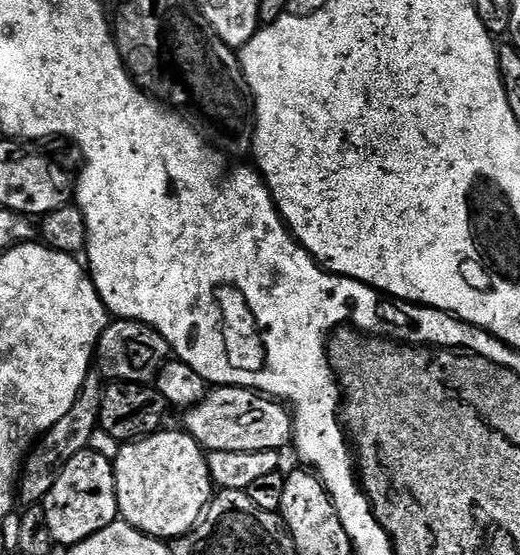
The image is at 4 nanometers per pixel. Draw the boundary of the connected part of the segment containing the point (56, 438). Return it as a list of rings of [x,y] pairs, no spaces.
[[[98,374],[88,375],[77,401],[73,401],[73,409],[44,433],[43,438],[36,442],[31,448],[22,468],[21,468],[21,486],[18,488],[17,495],[20,500],[24,499],[24,504],[39,505],[43,498],[53,489],[57,477],[61,477],[61,469],[77,457],[77,453],[88,450],[92,446],[91,434],[96,434],[99,425],[99,410],[101,409],[101,397],[105,383]]]

